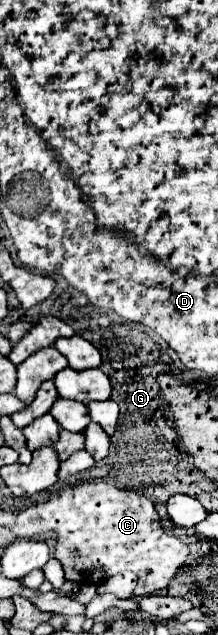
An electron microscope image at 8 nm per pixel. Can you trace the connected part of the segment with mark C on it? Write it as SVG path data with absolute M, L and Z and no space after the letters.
M104 481L74 483L64 491L60 491L58 495L52 495L42 505L44 505L44 511L42 511L44 525L48 525L48 529L58 535L54 557L62 563L62 569L68 581L84 581L84 583L98 585L100 581L112 575L118 575L122 571L134 571L138 575L138 585L134 589L134 595L144 597L166 589L174 579L176 571L186 565L188 545L178 537L166 533L162 529L160 515L154 503L132 489L120 489Z

